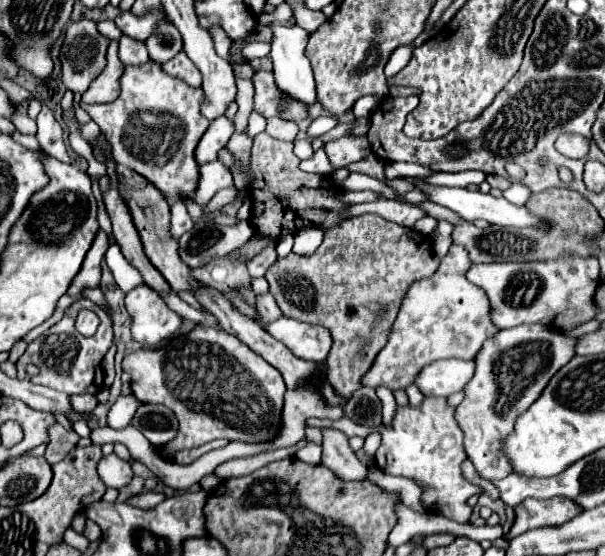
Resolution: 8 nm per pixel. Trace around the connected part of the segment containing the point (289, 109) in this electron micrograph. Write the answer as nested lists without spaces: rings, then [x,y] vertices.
[[[260,70],[252,76],[254,82],[254,110],[264,118],[280,116],[284,120],[300,120],[306,116],[306,106],[278,92],[273,71]]]

